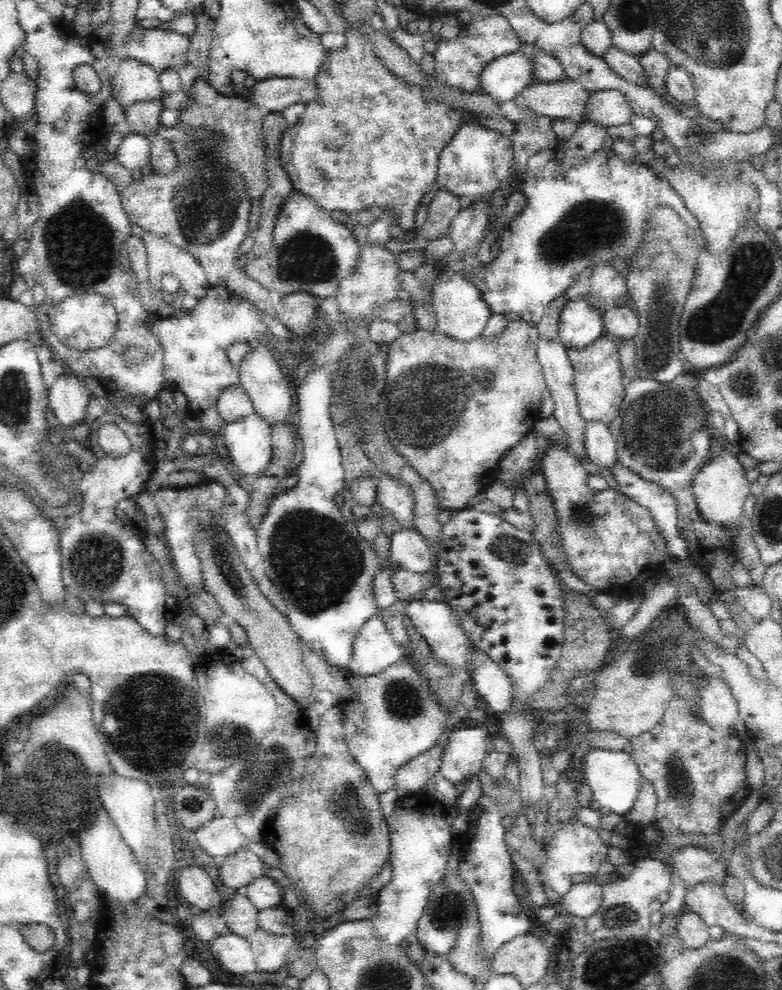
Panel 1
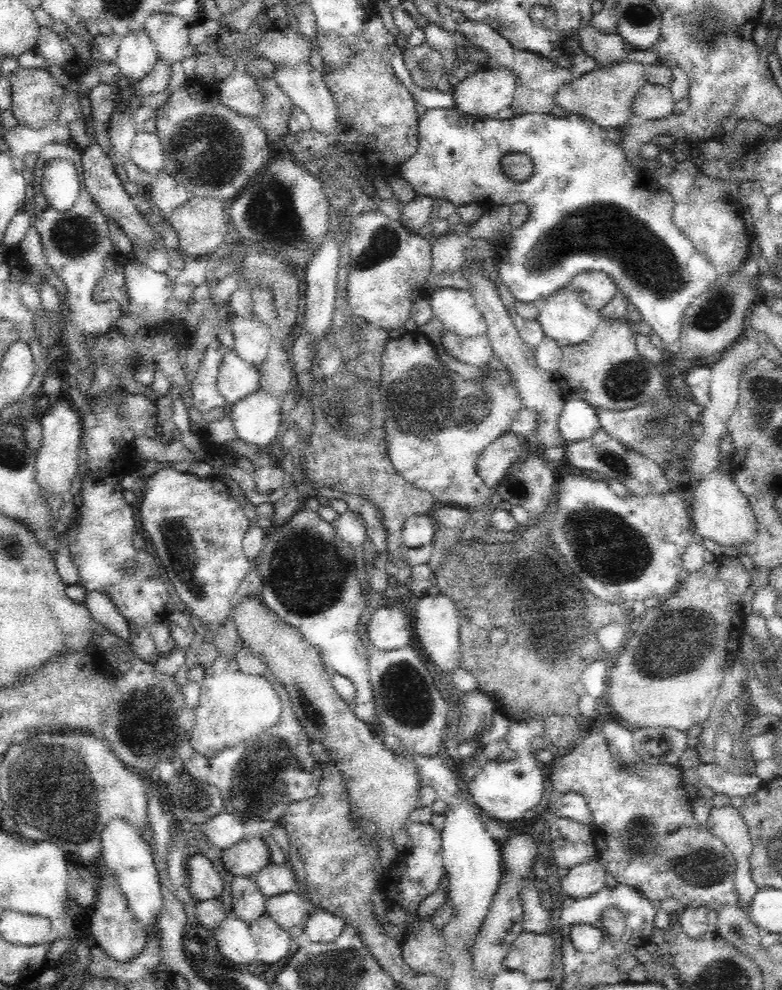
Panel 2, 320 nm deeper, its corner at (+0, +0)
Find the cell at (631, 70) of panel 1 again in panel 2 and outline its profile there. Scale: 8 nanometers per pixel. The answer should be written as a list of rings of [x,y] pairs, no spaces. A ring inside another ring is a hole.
[[[591,24],[581,28],[579,39],[581,50],[584,50],[588,56],[592,56],[599,66],[623,61],[629,52],[618,32],[603,33]]]

